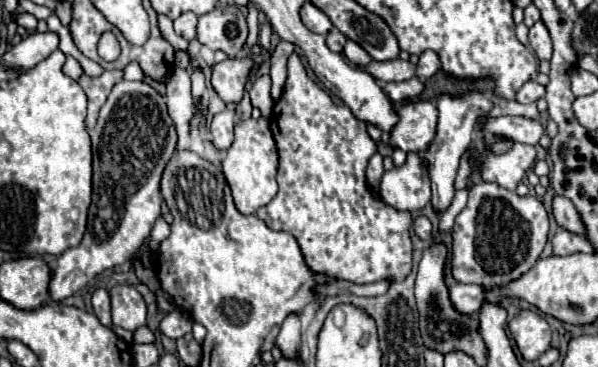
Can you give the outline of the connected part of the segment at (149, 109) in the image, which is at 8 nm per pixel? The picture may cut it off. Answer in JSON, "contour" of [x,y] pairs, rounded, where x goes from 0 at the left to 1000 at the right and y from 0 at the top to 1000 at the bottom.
{"contour":[[[202,218],[189,234],[179,278],[172,283],[166,305],[162,343],[152,354],[152,403],[156,403],[156,550],[149,567],[145,594],[145,632],[132,670],[109,681],[95,725],[89,730],[89,757],[82,768],[82,812],[92,823],[109,817],[112,807],[122,807],[132,796],[149,763],[156,763],[162,747],[192,730],[226,698],[226,687],[236,676],[242,649],[249,643],[256,605],[266,594],[266,556],[273,550],[266,496],[269,474],[276,463],[276,447],[293,414],[296,365],[289,327],[279,311],[276,267],[253,240],[242,223],[216,223]]]}

